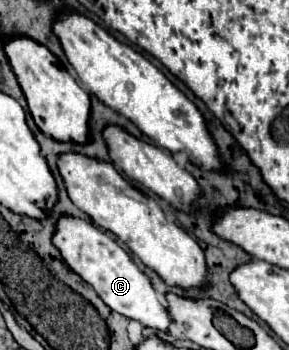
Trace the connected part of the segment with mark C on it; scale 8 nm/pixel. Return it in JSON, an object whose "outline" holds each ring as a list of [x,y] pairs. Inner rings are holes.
{"outline":[[[61,218],[57,222],[57,232],[53,244],[61,250],[63,260],[73,272],[77,272],[85,282],[89,282],[99,298],[117,314],[123,314],[131,320],[139,320],[143,326],[149,326],[159,332],[171,332],[171,318],[165,304],[159,300],[149,278],[135,266],[127,252],[103,230],[91,222],[79,218]]]}

